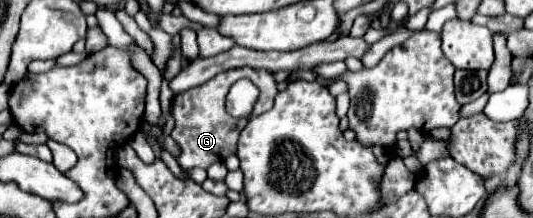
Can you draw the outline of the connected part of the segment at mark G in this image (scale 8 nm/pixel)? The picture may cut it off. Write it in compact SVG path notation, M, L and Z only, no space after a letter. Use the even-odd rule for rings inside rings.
M233 68L227 72L221 72L215 78L211 78L209 82L197 86L197 88L189 88L175 96L175 108L173 108L175 130L171 132L171 138L177 142L179 152L181 152L175 158L181 166L181 170L189 172L193 168L207 168L209 164L223 162L227 156L235 154L239 134L247 126L247 120L225 120L225 96L239 78L247 78L259 88L259 98L255 102L251 116L259 116L259 114L267 112L273 106L273 100L277 94L277 82L275 82L273 74L253 70L253 68Z

